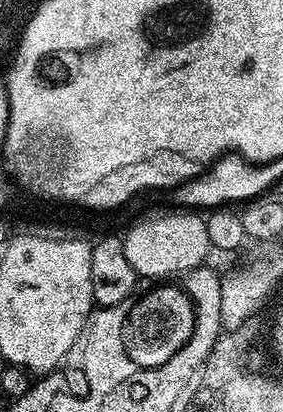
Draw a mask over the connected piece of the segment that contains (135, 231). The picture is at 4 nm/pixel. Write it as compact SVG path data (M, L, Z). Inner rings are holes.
M174 209L170 215L157 215L137 223L123 238L127 249L127 261L142 280L169 281L172 275L184 277L206 262L211 255L207 225L200 214L189 209ZM198 215L198 216L197 216Z

